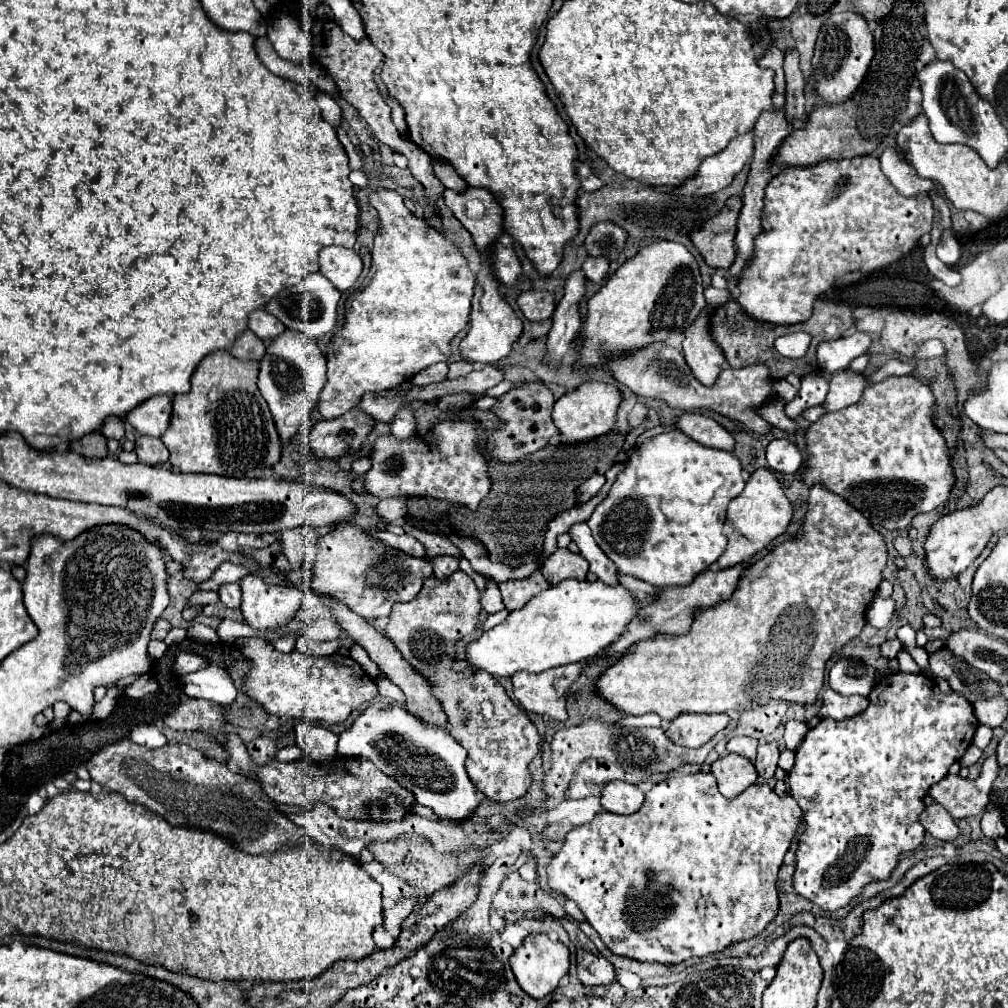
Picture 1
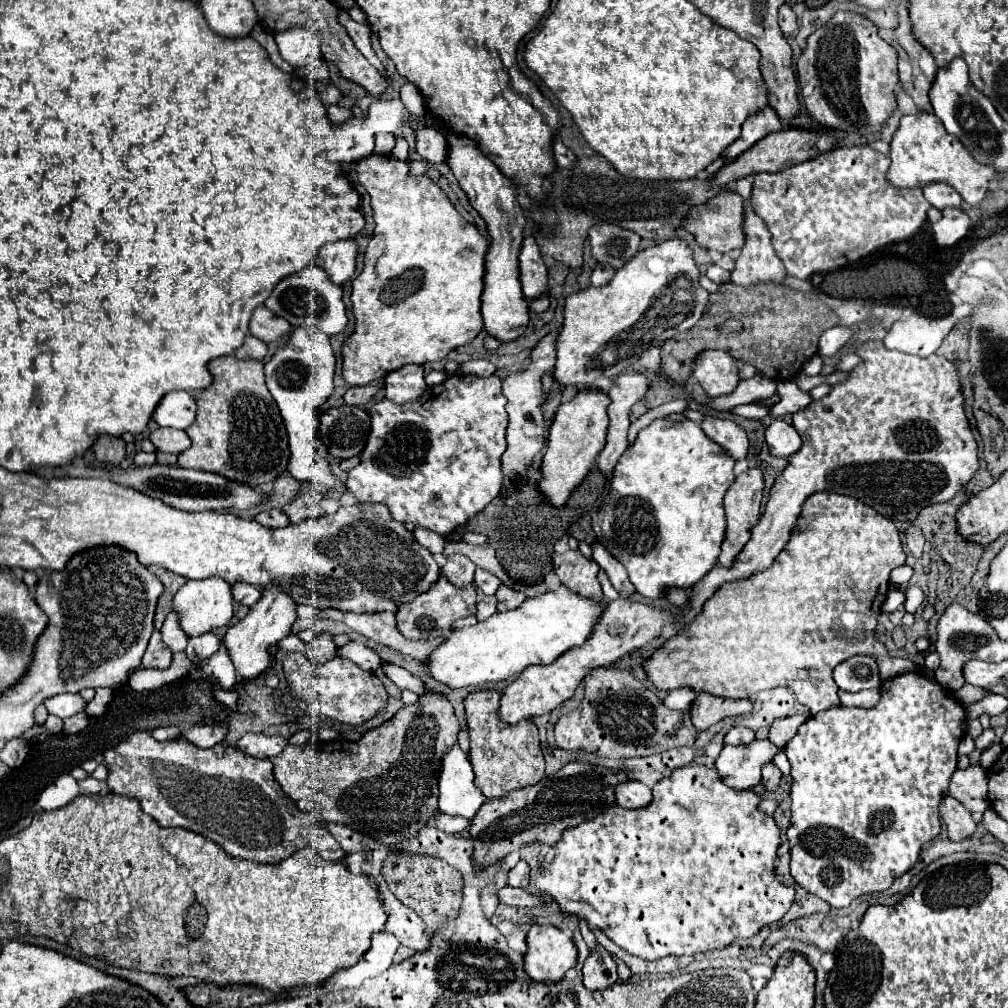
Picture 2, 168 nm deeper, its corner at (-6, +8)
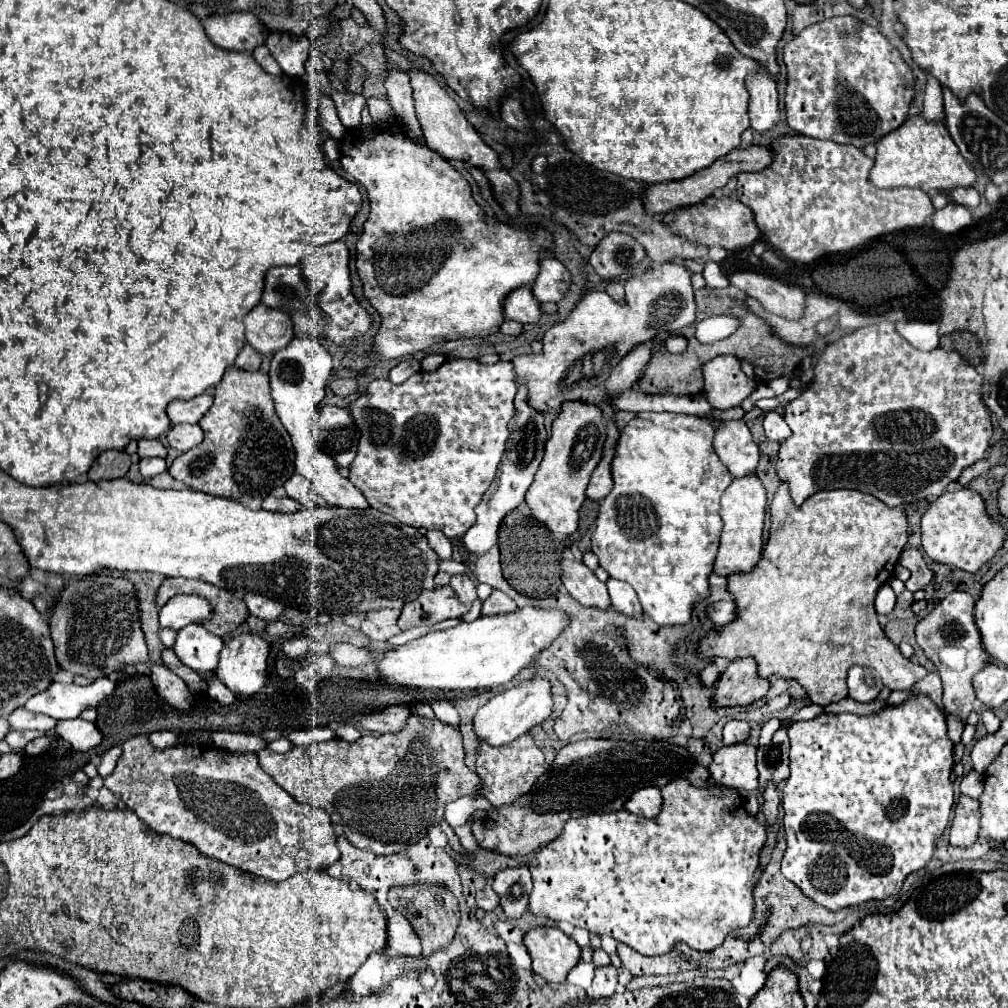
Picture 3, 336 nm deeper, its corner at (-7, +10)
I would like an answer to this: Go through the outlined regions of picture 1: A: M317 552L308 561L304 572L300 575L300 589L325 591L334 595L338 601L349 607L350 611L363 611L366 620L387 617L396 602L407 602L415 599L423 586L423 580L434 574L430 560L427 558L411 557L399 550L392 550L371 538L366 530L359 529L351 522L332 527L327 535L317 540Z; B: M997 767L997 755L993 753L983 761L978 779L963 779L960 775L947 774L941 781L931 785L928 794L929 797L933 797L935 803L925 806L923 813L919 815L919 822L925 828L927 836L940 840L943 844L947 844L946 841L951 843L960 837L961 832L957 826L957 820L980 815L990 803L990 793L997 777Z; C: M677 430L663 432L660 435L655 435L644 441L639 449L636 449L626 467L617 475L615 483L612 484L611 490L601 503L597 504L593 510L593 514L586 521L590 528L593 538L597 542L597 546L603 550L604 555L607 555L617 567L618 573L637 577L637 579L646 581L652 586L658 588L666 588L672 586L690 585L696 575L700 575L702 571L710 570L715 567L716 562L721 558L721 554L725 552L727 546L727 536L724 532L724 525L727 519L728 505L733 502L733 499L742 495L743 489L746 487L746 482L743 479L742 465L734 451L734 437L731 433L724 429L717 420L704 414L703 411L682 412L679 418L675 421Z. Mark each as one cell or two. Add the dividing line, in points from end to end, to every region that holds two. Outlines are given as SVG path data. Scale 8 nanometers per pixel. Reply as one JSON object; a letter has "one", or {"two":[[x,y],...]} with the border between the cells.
{"A":"one","B":{"two":[[935,802],[938,802],[956,821]]},"C":{"two":[[677,430],[705,446],[730,450],[732,452]]}}

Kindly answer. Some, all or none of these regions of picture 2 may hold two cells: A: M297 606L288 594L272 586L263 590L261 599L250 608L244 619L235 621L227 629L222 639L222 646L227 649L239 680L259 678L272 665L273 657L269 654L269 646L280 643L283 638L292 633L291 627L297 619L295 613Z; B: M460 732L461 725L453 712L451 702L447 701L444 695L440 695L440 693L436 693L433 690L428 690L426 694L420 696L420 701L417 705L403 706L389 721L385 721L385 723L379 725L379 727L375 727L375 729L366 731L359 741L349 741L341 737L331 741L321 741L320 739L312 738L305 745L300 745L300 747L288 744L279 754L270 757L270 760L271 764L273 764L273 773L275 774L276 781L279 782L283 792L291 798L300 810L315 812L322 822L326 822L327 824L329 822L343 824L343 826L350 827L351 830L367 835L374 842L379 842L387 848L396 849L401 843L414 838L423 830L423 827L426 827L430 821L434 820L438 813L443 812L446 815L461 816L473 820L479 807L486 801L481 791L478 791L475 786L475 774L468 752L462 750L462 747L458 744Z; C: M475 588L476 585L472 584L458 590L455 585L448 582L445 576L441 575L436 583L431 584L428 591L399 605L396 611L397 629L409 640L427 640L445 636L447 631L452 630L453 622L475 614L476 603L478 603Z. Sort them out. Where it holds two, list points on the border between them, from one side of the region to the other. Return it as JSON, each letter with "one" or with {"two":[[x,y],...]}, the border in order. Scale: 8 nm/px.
{"A":"one","B":{"two":[[457,744],[446,752],[441,761],[437,781],[437,804],[441,812]]},"C":"one"}

